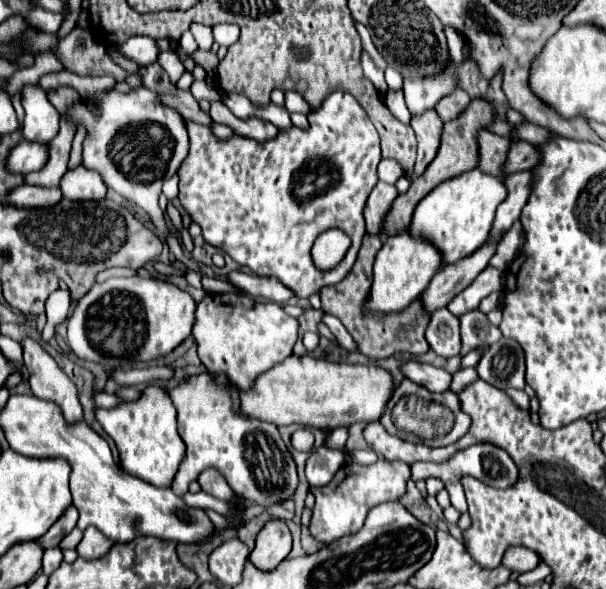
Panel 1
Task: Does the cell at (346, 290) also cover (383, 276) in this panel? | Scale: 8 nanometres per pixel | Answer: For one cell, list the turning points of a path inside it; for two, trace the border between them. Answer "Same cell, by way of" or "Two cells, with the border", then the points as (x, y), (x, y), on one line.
Two cells, with the border (382, 244), (380, 251), (375, 257), (373, 282), (363, 307), (363, 313), (365, 315), (400, 313), (406, 310), (412, 302), (419, 300)

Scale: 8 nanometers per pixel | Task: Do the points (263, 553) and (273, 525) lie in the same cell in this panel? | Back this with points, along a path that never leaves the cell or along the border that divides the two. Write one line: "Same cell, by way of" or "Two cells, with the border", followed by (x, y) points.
Same cell, by way of (267, 539)

